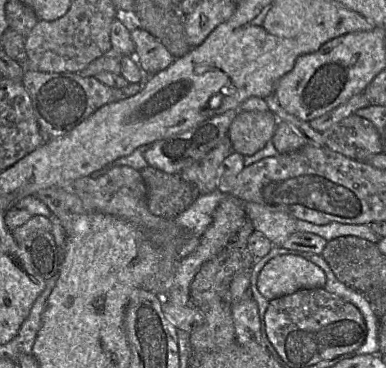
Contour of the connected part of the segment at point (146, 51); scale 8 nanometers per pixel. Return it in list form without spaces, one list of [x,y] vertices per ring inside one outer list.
[[[131,27],[131,38],[135,45],[135,58],[143,72],[154,75],[169,67],[175,57],[148,31]]]

